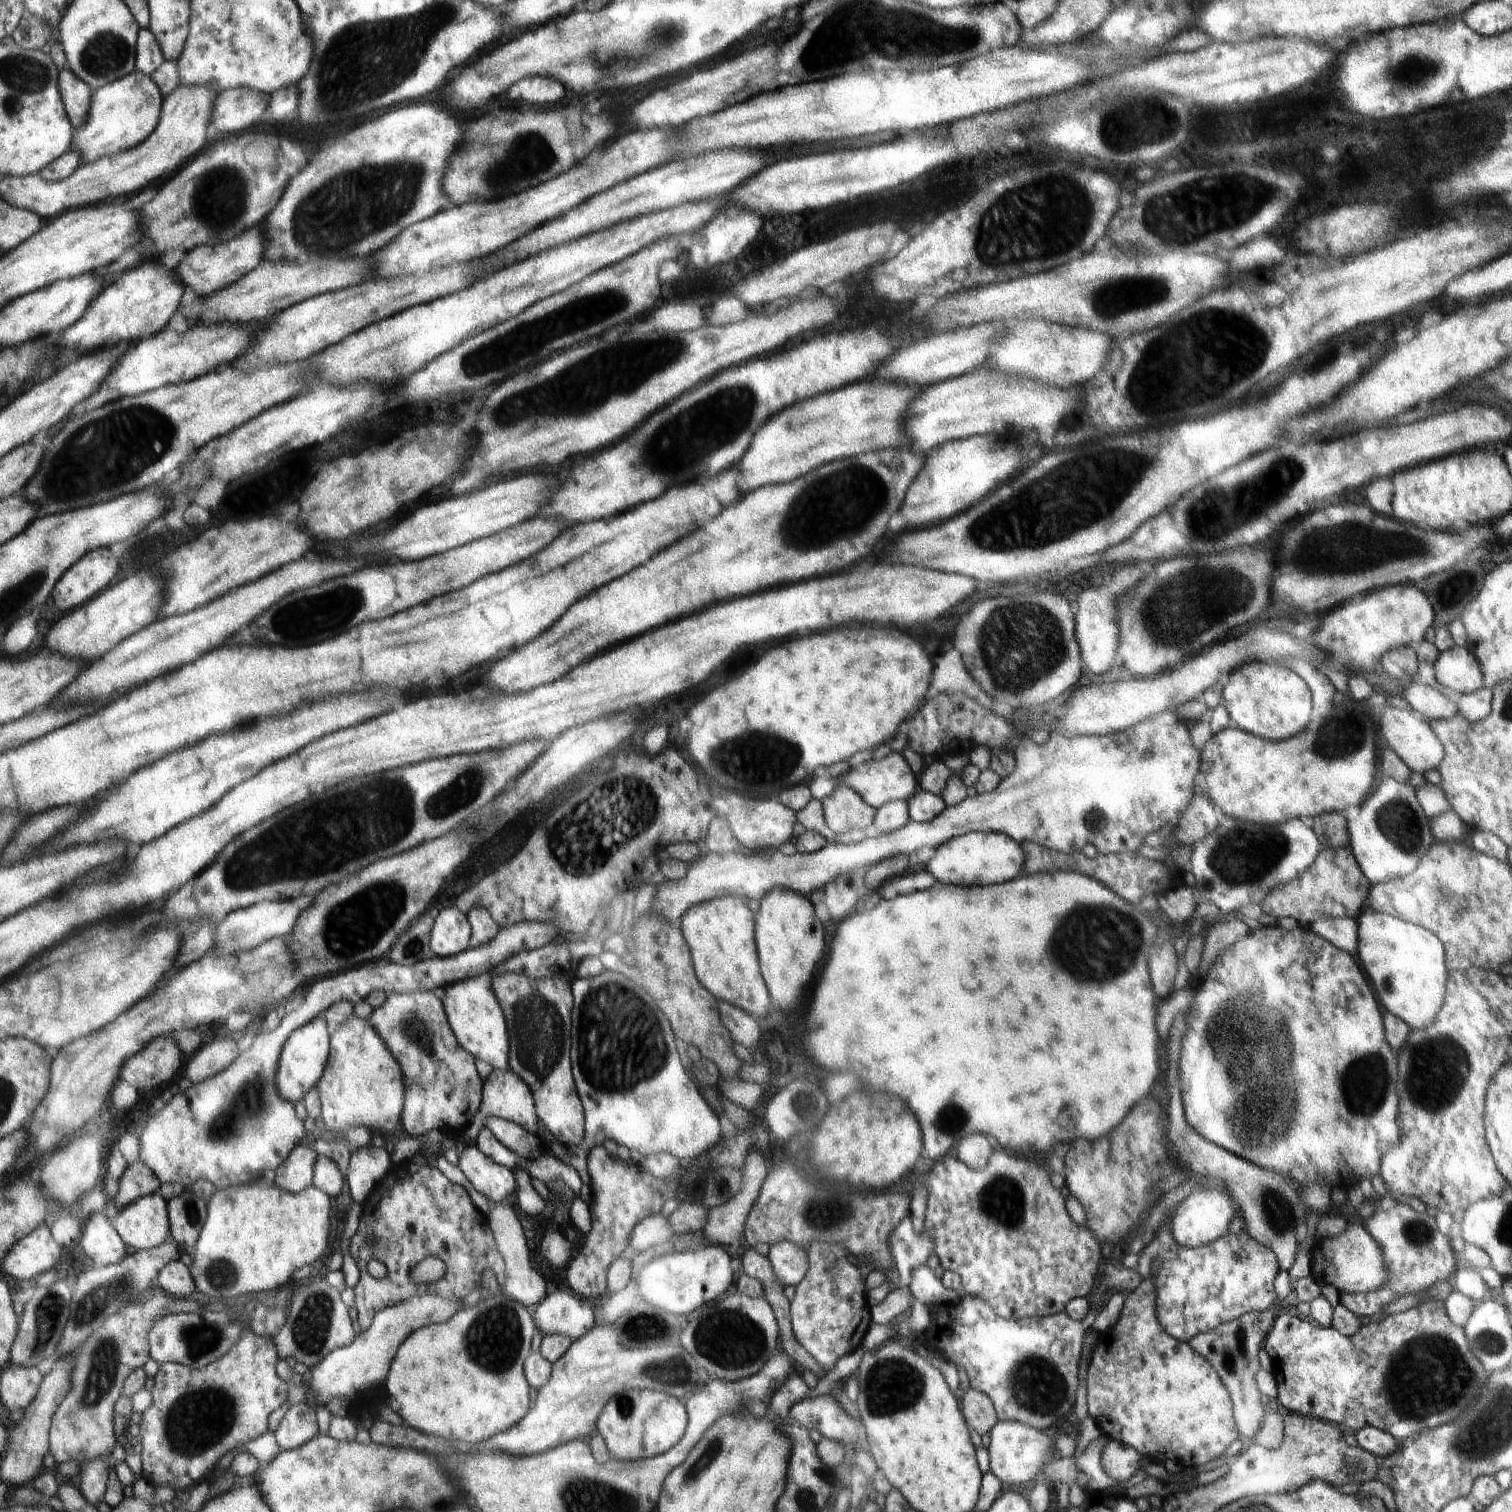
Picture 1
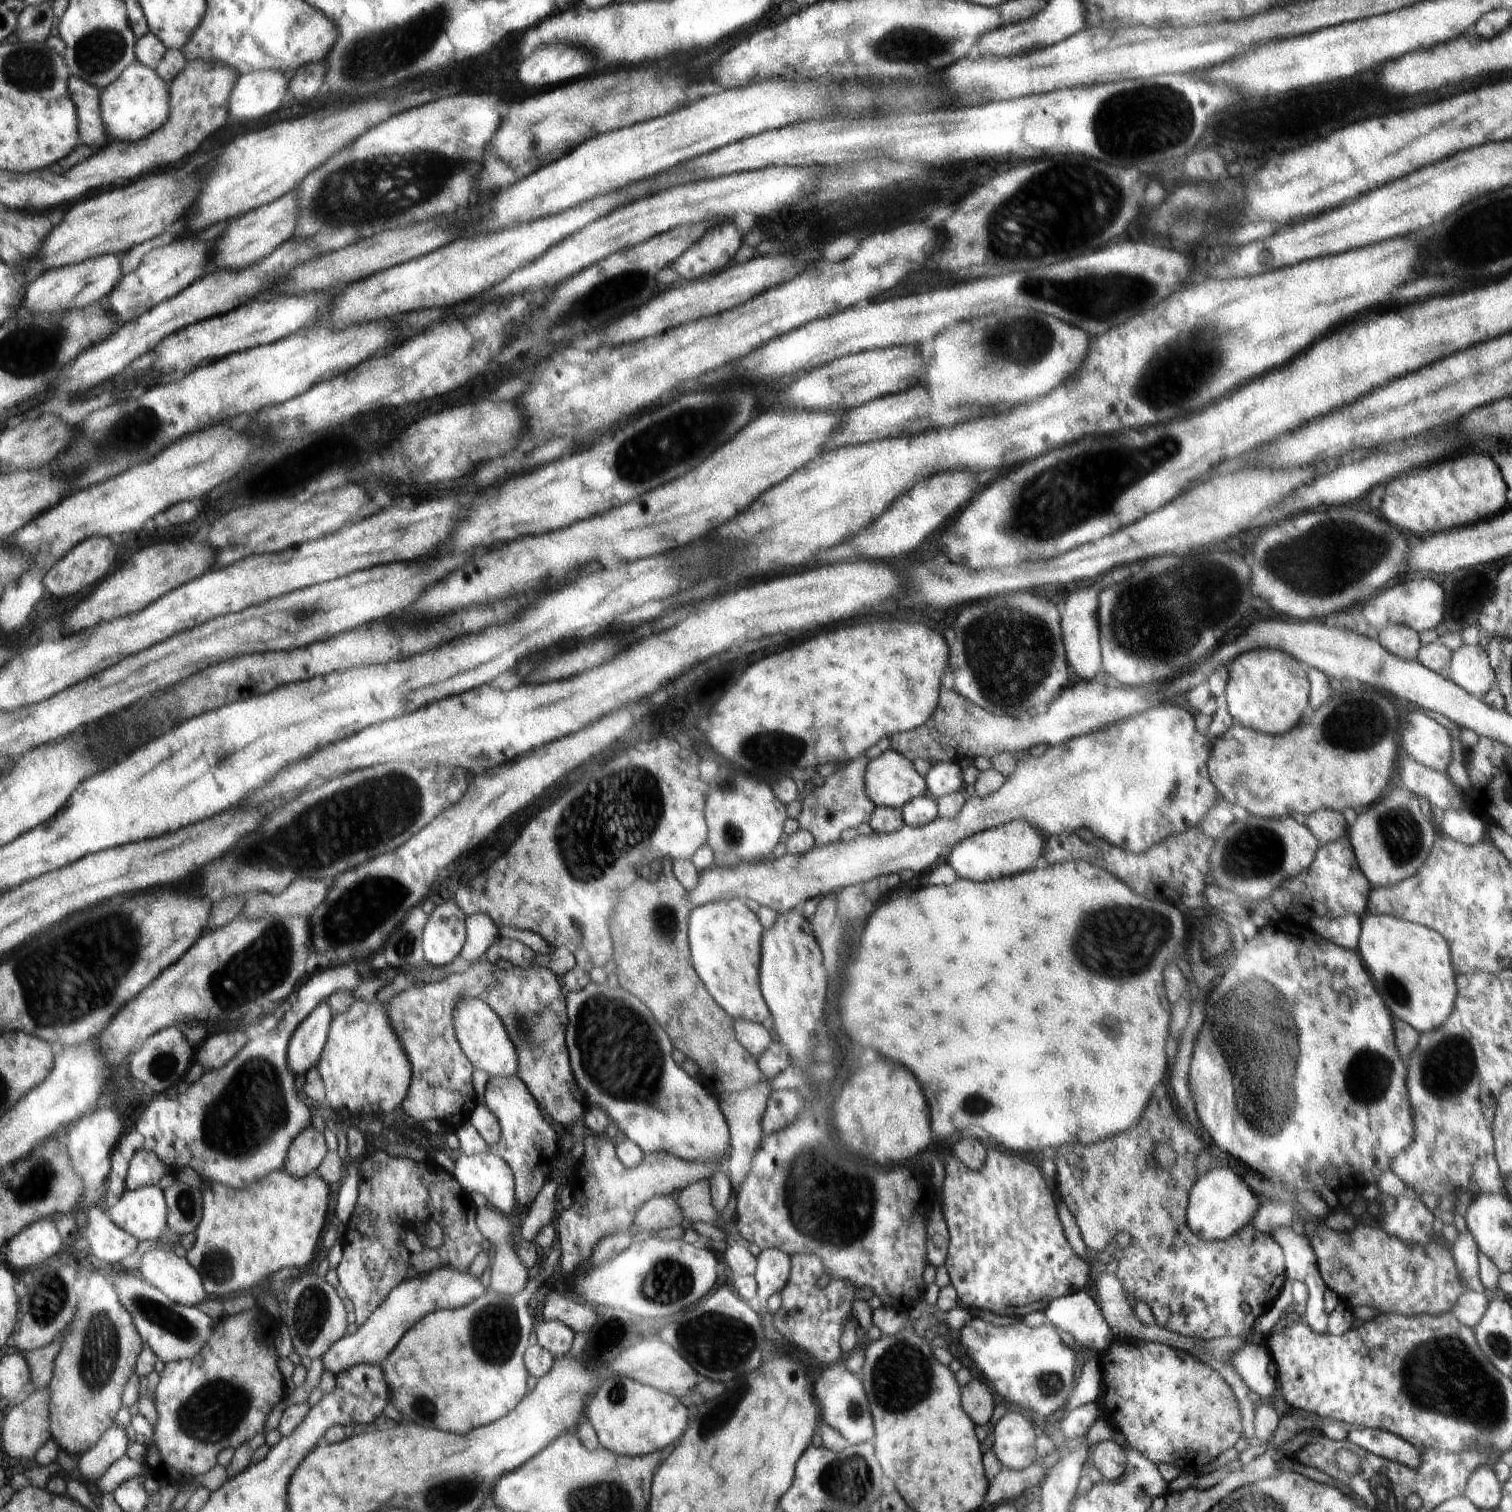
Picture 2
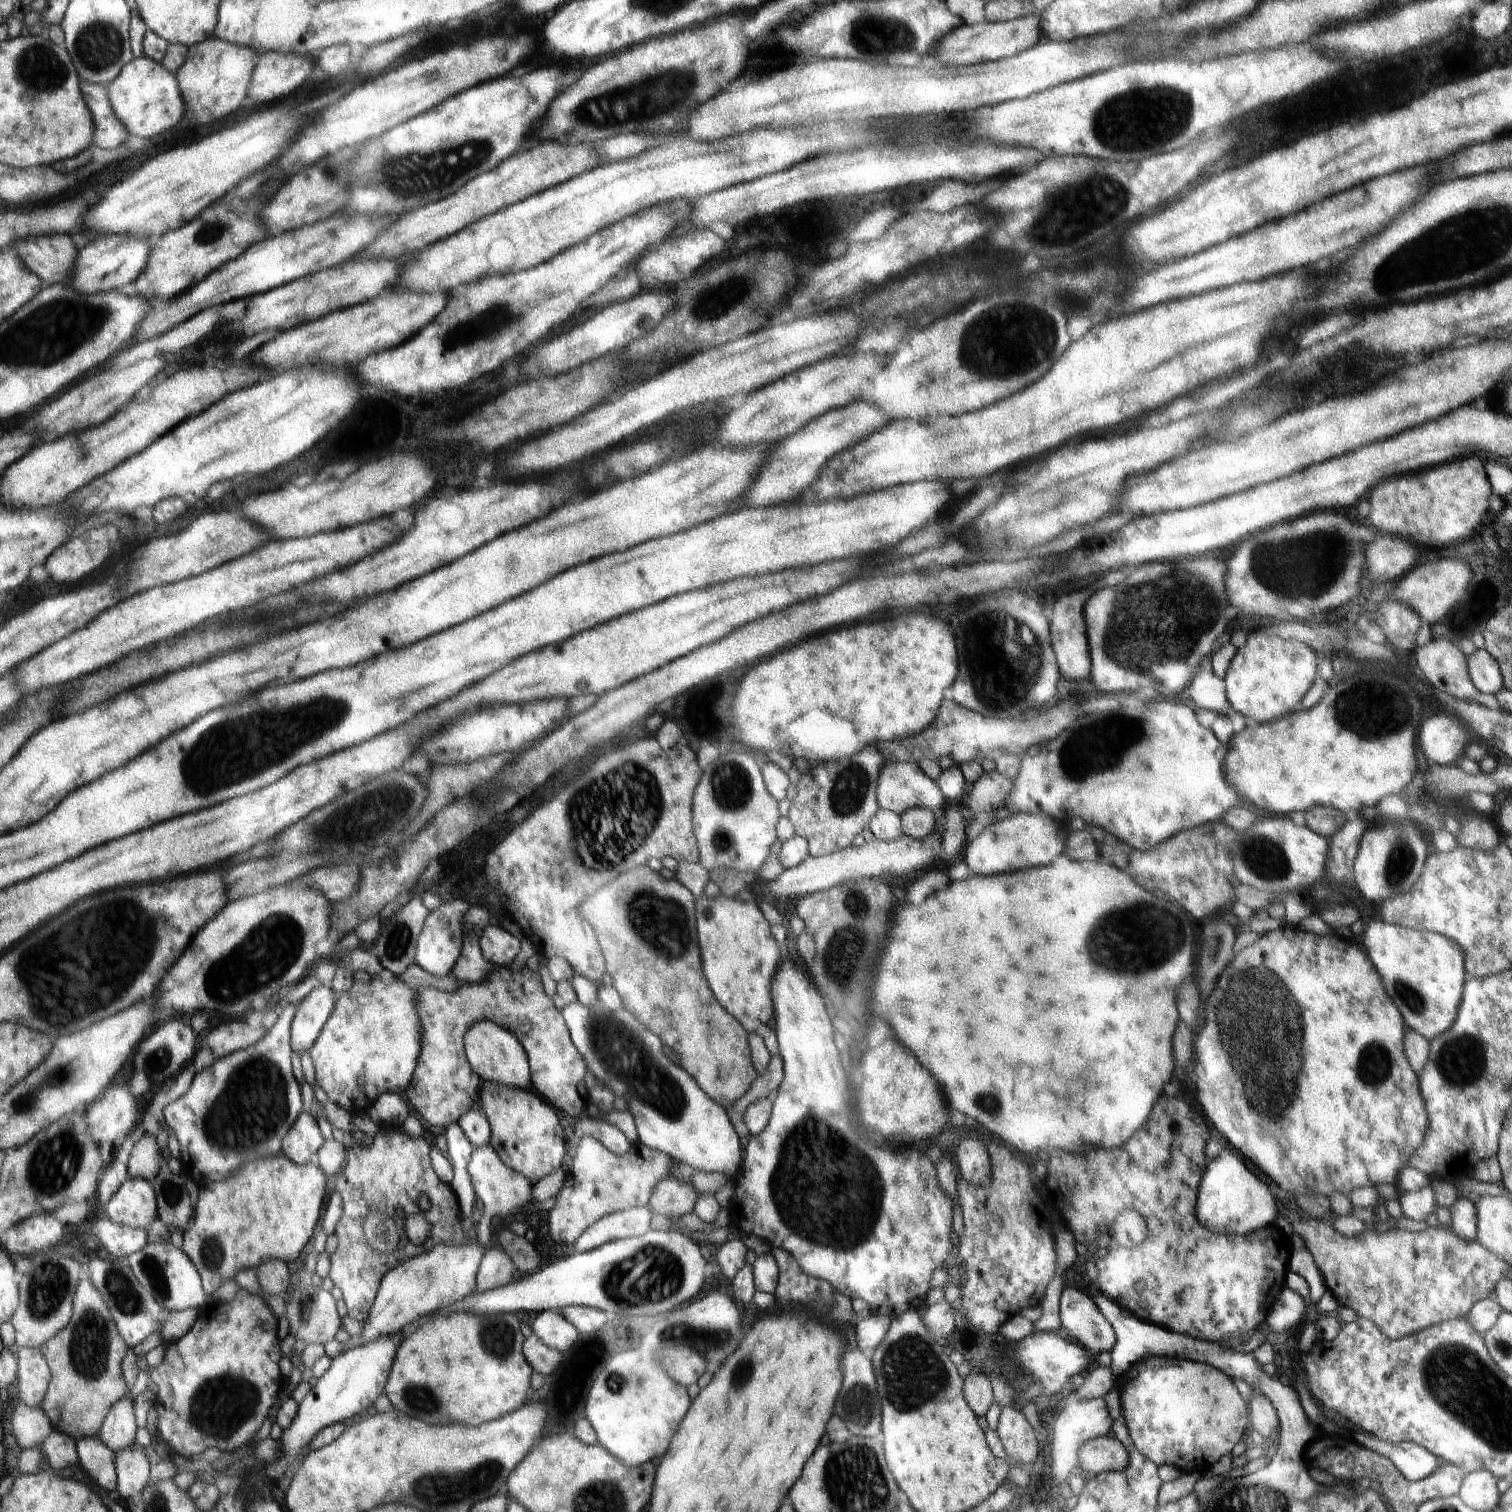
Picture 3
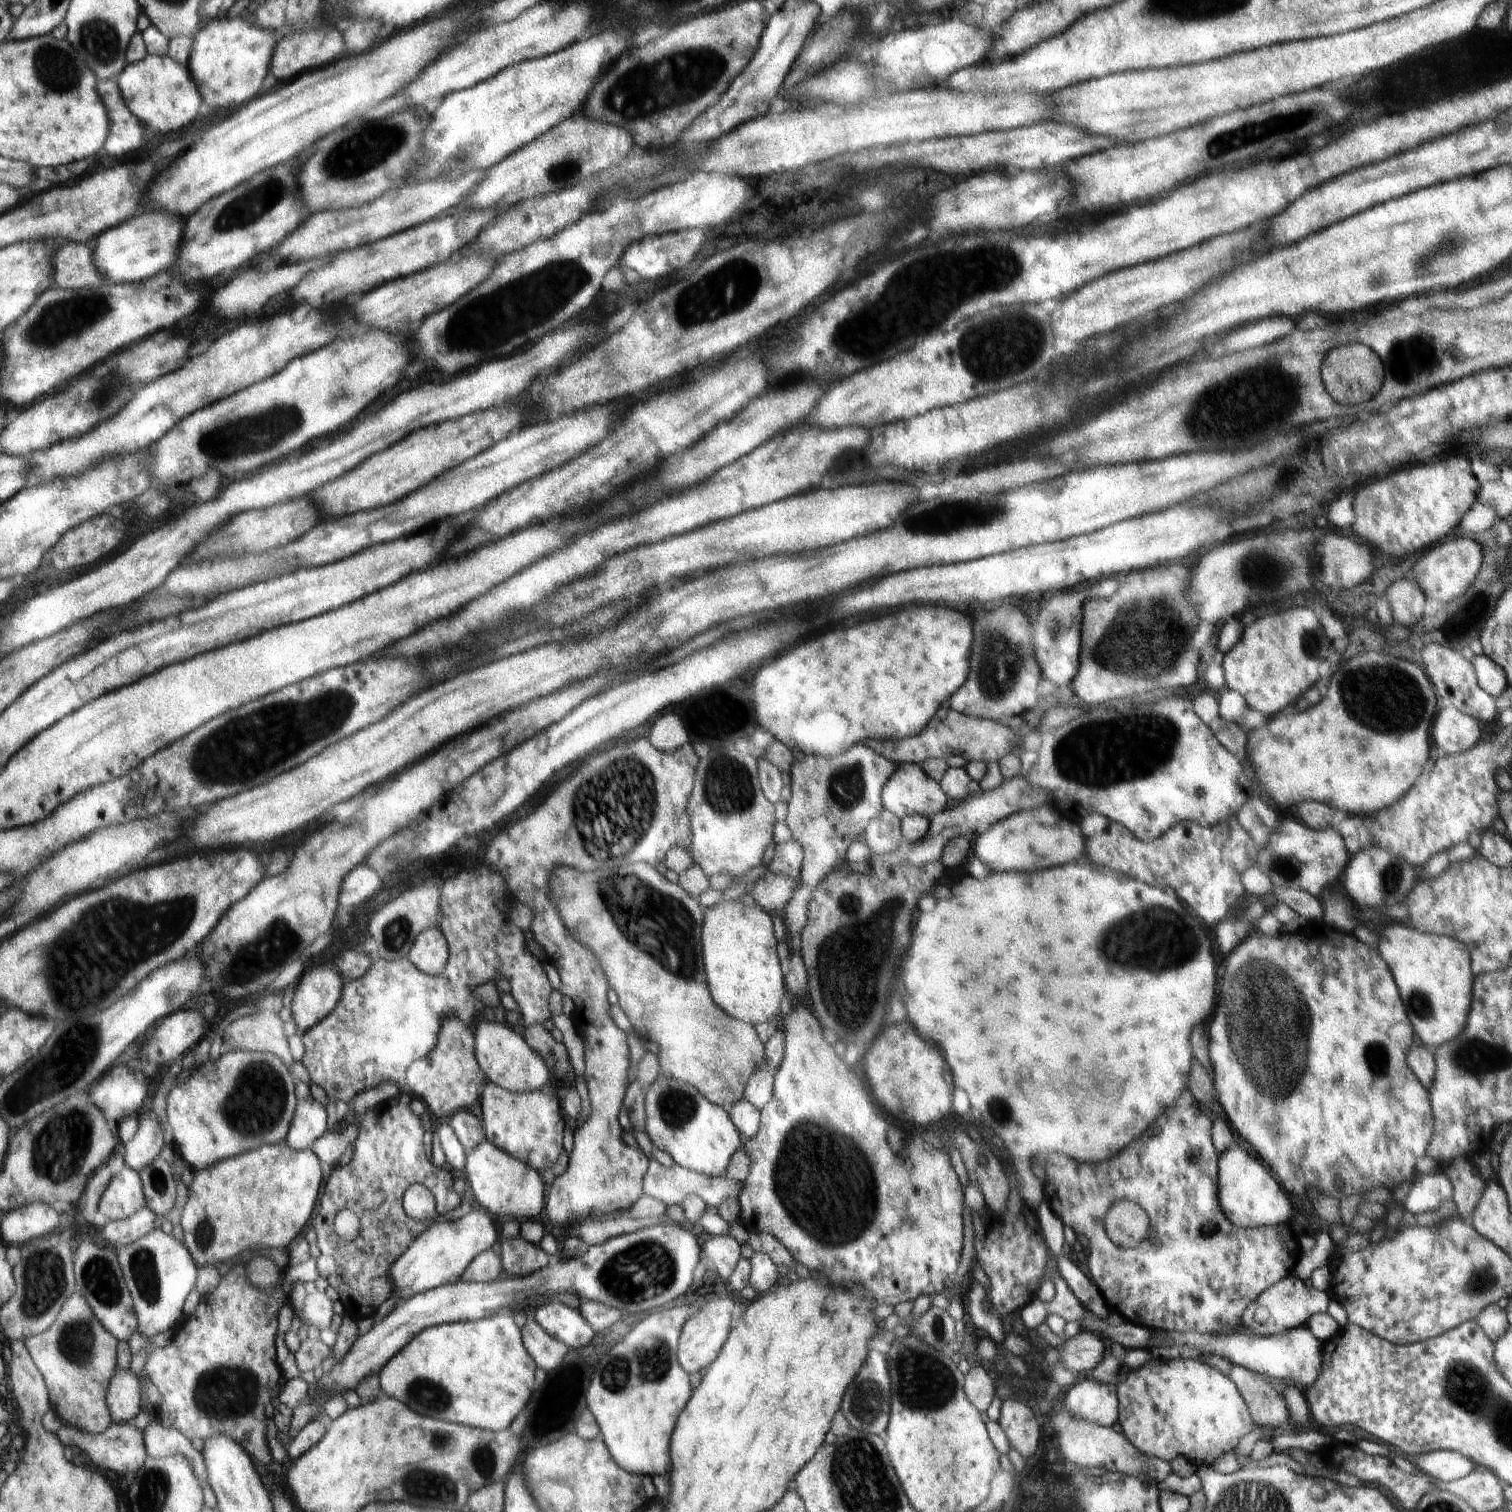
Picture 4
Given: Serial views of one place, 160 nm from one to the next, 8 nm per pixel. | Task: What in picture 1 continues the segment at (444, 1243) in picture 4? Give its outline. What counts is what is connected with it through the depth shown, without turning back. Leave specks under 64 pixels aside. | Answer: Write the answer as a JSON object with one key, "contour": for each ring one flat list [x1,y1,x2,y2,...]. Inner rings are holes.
{"contour":[[424,1293,379,1310,370,1329,356,1337,351,1345,332,1350,312,1368,308,1385,309,1398,316,1402,318,1408,325,1408,332,1398,340,1396,352,1400,355,1393,383,1387,391,1370,391,1361,408,1336,424,1325,448,1322,461,1309,461,1301]]}

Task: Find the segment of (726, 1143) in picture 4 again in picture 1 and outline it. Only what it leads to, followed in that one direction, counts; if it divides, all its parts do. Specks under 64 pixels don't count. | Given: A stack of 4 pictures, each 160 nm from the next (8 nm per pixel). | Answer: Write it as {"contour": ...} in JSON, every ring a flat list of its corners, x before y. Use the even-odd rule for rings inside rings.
{"contour":[[605,970,595,977,574,979,571,994,571,1071,576,1074,575,1085,580,1086,579,1097,584,1098,586,1134,584,1142,577,1147,564,1147,558,1141,549,1139,546,1150,562,1163,572,1165,583,1183,591,1187,584,1167,587,1151,592,1145,602,1144,602,1140,612,1139,616,1144,627,1146,628,1150,636,1150,640,1154,672,1154,683,1162,694,1161,702,1152,718,1144,721,1125,718,1124,718,1114,688,1078,676,1050,670,1022,656,1002,646,994,646,990,622,974,616,974,616,971],[660,1054,666,1054,662,1066]]}

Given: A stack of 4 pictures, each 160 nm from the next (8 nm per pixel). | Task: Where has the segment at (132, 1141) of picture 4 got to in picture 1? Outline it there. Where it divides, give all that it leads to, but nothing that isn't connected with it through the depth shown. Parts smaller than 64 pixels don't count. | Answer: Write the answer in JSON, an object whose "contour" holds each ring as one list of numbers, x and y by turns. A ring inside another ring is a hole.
{"contour":[[144,1160,140,1164,129,1165,126,1174,120,1180,120,1190,114,1197,118,1213,145,1196,160,1193,162,1185,155,1170]]}

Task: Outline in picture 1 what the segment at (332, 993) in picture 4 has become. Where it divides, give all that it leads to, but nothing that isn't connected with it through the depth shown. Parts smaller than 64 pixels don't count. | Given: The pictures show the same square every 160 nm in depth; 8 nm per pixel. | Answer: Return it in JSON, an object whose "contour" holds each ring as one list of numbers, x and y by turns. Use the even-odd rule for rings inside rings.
{"contour":[[320,1016,303,1024,287,1038,287,1044,283,1046,280,1056,275,1082,282,1098,291,1103,298,1102,319,1084,330,1060,330,1034,326,1020]]}

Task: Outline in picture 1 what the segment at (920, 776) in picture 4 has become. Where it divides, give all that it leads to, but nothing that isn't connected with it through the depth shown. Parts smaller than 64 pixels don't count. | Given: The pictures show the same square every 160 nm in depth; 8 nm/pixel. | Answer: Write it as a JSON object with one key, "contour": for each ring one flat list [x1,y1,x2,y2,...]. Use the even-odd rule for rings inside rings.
{"contour":[[892,752,881,758,880,760,873,759,862,764,862,766,857,766,838,777,828,777,818,776,812,778,808,783,811,795,814,799,826,798,830,794,834,793,837,788,840,787,850,787,853,791,856,791,862,798,866,800,876,809,882,805,886,805,887,802,897,801,910,798,910,794,914,792,916,788,915,774,912,774,912,769,910,763,903,757,902,754]]}

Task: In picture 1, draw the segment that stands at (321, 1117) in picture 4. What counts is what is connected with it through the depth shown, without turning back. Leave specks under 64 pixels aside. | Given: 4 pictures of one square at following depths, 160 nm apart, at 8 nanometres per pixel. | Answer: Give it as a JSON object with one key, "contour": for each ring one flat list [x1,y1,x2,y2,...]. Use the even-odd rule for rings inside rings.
{"contour":[[298,1145,284,1164,275,1170,275,1185,292,1194,298,1194,314,1184,317,1154,310,1146]]}

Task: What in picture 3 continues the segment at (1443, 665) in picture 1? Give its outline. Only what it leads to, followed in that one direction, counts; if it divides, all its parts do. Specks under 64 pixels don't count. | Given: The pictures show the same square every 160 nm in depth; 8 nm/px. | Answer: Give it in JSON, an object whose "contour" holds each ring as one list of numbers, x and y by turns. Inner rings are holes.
{"contour":[[1485,648,1476,649,1466,658,1470,680,1482,694,1495,695,1504,686,1498,663]]}

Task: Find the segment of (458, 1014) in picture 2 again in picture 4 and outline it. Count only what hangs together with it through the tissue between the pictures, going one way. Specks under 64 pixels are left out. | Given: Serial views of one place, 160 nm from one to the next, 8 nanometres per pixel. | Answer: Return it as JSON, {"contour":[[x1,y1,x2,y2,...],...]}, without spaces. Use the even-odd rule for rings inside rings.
{"contour":[[478,1022,475,1034,475,1055,484,1074,491,1083,496,1083,507,1091,526,1093,550,1087,550,1068,544,1058,526,1042,516,1027,510,1028,504,1023]]}

